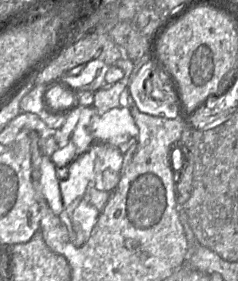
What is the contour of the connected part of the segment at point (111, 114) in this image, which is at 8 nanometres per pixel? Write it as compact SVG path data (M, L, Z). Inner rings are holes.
M127 107L113 108L103 115L95 115L91 122L92 143L110 144L119 149L119 145L127 143L131 138L138 138L139 129Z

